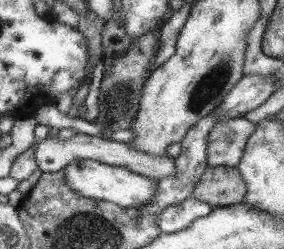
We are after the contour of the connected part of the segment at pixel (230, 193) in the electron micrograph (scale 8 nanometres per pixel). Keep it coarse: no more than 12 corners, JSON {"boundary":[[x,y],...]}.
{"boundary":[[206,167],[190,197],[211,207],[244,200],[234,167]]}

